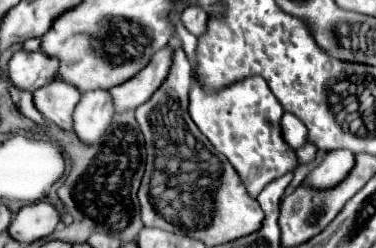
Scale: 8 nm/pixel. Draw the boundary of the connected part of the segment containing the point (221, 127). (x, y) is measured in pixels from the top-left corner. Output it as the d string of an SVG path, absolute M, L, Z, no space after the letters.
M261 76L245 78L217 94L205 94L193 80L189 114L193 114L193 122L209 138L213 148L231 162L253 198L257 198L269 182L293 170L297 164L293 148L289 148L281 138L279 120L283 116L283 108Z

